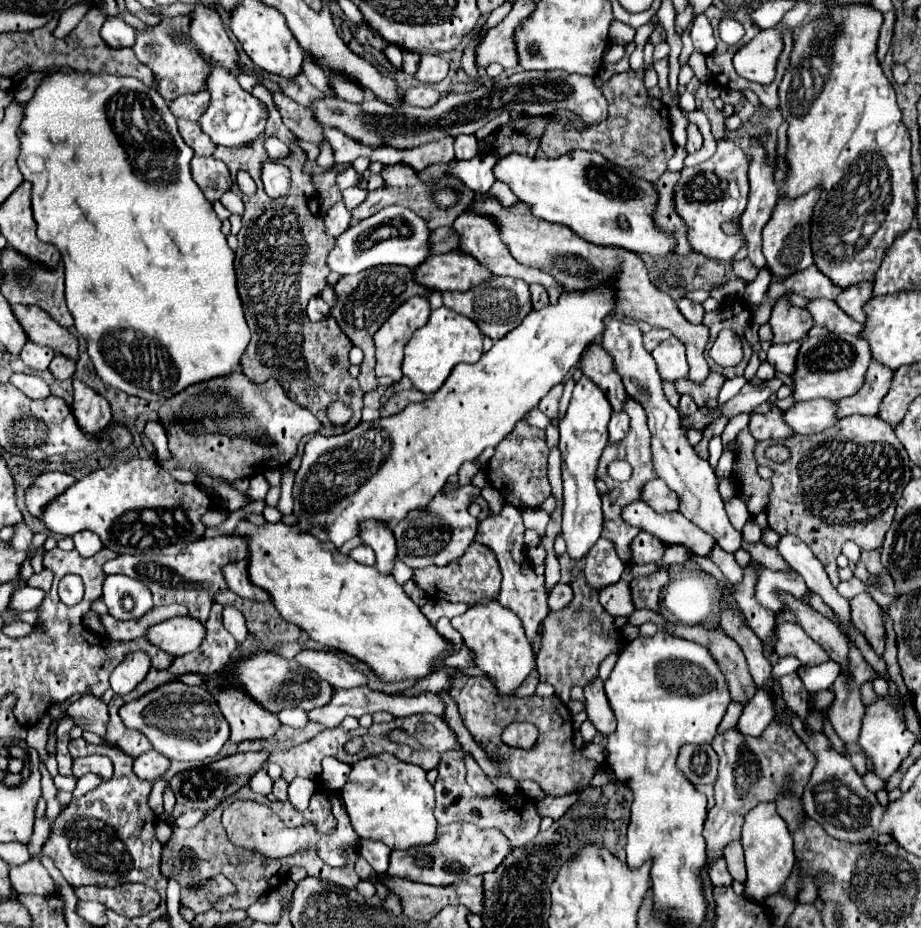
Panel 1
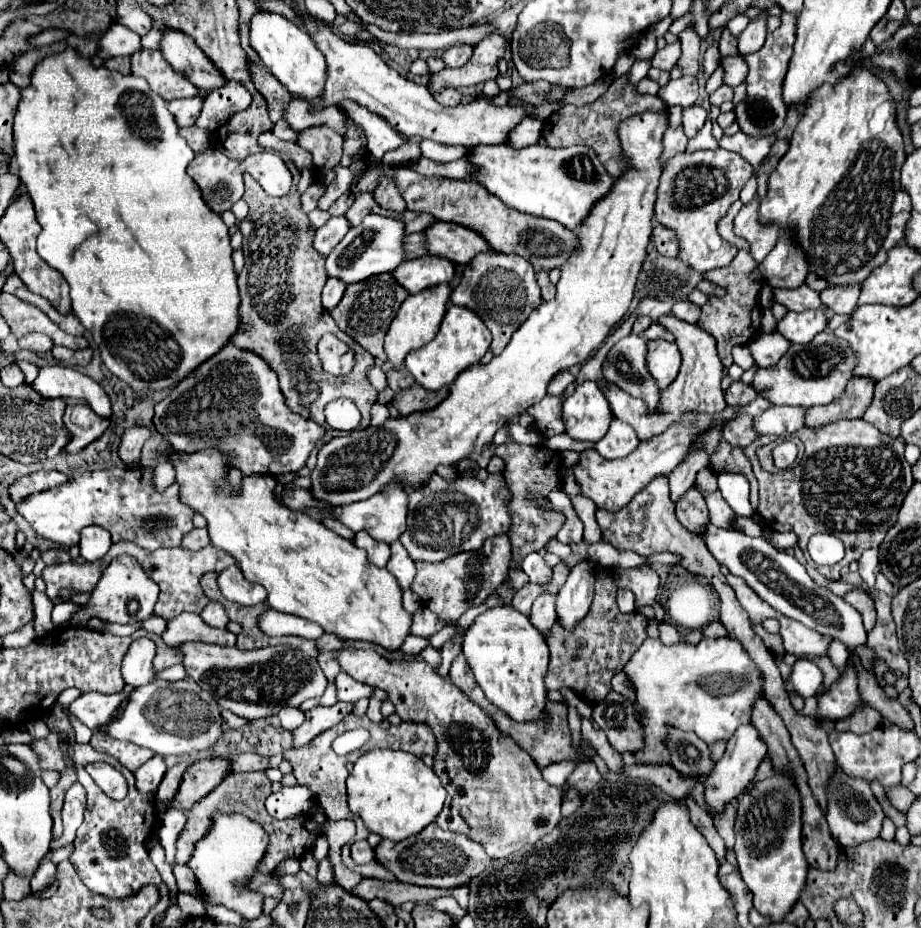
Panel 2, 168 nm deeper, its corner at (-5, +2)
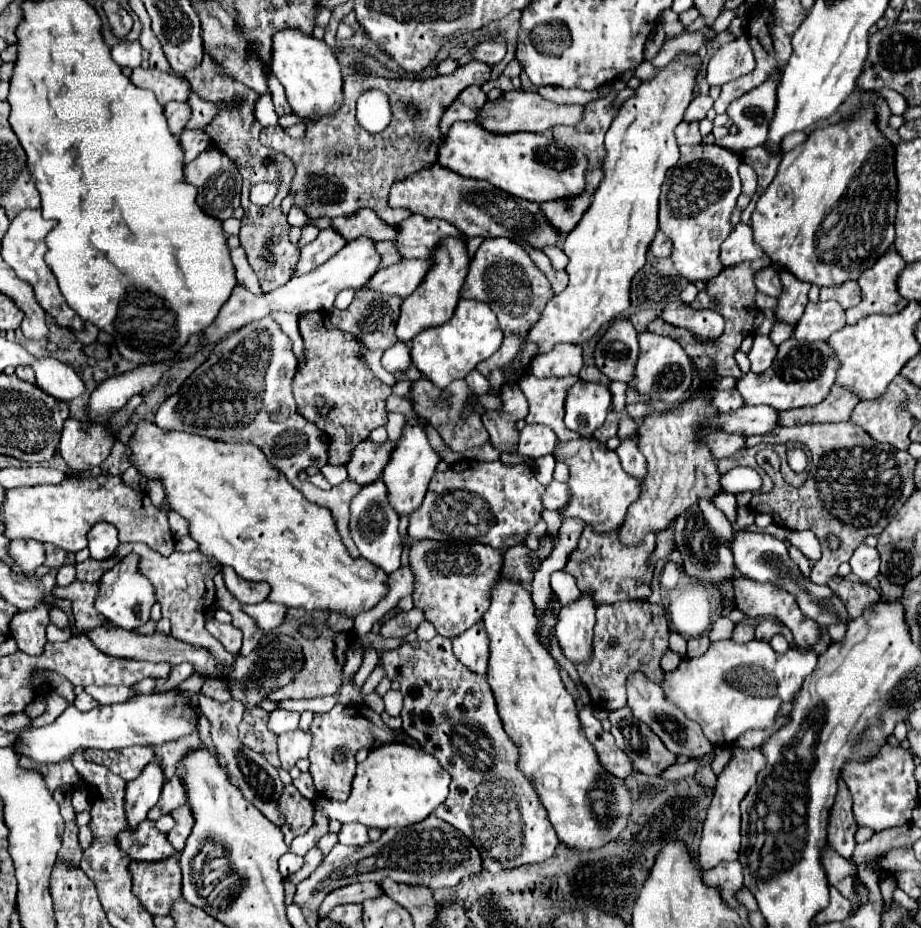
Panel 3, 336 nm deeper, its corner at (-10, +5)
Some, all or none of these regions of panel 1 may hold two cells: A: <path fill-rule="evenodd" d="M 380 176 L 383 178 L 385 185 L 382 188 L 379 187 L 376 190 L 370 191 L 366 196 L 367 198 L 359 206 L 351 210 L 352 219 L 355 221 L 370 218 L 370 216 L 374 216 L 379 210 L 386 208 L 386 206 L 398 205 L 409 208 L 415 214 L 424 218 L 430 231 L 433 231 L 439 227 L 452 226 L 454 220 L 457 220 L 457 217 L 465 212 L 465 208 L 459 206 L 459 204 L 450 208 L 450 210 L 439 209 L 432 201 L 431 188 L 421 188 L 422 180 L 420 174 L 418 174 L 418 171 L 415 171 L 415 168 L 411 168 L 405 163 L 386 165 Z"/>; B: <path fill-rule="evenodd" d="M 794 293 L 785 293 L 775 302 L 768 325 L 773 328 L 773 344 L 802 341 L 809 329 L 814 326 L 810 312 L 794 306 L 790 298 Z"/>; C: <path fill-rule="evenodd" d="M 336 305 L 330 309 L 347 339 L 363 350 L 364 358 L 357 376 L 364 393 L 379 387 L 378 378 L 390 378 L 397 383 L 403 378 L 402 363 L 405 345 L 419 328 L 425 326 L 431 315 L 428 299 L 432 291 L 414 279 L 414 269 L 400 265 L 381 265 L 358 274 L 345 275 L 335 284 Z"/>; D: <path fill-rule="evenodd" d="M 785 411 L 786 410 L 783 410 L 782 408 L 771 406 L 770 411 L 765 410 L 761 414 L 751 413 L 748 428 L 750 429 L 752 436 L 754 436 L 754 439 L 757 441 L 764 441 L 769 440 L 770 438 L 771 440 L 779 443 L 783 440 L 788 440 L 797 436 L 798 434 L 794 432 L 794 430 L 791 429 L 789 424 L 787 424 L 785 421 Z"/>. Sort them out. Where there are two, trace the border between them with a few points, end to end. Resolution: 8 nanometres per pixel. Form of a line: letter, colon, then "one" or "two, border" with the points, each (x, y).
A: one
B: one
C: two, border (427, 299), (421, 295), (407, 299), (372, 334), (375, 359), (373, 371), (377, 378)
D: one

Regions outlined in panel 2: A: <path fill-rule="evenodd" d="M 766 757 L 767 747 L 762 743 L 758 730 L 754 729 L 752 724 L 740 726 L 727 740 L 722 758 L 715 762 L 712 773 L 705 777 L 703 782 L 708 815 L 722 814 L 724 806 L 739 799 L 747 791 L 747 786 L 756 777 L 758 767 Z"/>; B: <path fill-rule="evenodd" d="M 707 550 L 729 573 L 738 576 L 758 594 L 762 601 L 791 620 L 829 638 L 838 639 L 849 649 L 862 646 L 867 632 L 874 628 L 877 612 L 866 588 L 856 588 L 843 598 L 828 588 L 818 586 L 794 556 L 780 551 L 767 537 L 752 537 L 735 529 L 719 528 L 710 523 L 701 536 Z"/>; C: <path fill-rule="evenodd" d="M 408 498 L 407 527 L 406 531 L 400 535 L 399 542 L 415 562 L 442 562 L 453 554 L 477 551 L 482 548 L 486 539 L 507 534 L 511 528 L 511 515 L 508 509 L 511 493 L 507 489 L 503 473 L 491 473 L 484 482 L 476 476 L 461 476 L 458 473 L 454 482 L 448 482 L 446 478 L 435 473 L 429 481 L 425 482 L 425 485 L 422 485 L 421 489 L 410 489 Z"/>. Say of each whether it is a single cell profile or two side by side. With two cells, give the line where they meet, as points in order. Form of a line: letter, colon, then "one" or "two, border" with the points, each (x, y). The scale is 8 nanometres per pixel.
A: one
B: two, border (843, 599), (861, 616), (866, 633)
C: one

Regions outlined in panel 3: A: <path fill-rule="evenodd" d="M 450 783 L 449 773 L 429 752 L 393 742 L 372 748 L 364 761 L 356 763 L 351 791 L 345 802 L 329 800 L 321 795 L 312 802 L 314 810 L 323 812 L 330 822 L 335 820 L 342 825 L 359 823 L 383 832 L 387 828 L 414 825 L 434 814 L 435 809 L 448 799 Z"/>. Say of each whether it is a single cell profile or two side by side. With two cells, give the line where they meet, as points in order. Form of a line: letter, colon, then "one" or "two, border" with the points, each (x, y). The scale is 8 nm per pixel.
A: one

